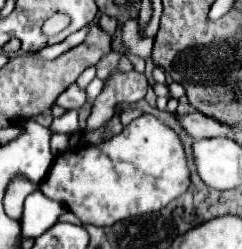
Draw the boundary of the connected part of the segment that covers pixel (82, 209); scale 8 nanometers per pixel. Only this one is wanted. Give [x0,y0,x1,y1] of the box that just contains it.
[40,114,190,228]

